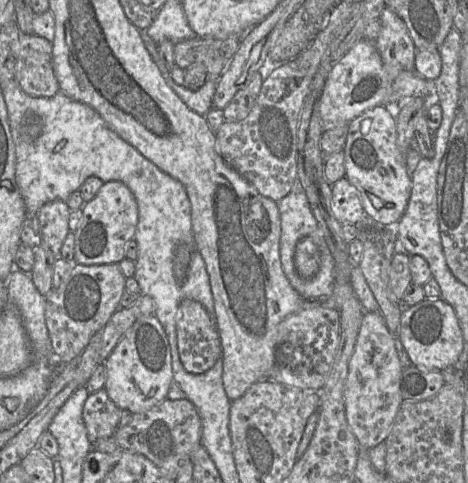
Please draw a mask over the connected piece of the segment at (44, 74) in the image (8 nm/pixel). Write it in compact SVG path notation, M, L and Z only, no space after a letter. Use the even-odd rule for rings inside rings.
M21 33L13 43L15 80L34 97L52 97L60 91L52 61L52 42L35 34Z

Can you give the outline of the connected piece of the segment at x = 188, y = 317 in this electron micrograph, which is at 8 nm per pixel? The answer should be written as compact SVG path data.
M181 301L176 315L176 331L180 360L186 371L205 373L222 356L215 321L200 302Z

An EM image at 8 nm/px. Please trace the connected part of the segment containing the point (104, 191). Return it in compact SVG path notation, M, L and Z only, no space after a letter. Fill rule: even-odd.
M121 181L104 182L96 196L82 206L82 218L75 230L73 263L83 265L119 264L125 258L126 245L134 239L139 218L138 204L129 187Z

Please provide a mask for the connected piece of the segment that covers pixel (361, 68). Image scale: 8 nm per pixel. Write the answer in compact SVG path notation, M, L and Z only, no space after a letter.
M361 40L332 68L325 83L320 103L323 130L349 125L353 119L365 111L398 101L404 97L437 101L435 81L422 77L414 70L402 71L394 81L389 81L374 43L369 40Z

